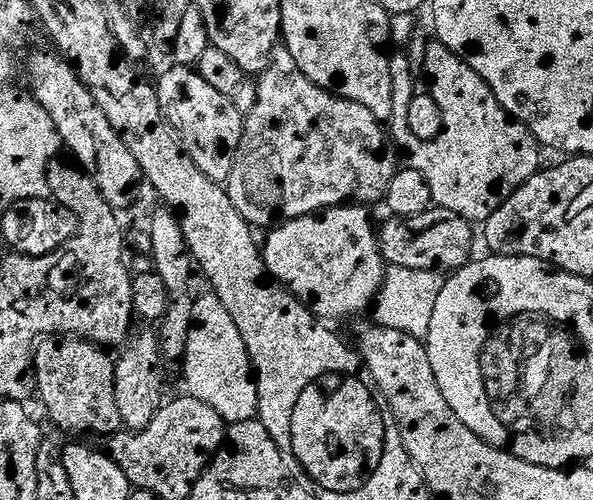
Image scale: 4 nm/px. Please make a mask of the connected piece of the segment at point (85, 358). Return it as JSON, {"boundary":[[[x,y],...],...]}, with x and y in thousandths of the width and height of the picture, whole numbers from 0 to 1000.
{"boundary":[[[88,668],[67,678],[57,690],[59,784],[79,822],[79,832],[106,864],[155,864],[160,872],[185,876],[202,862],[204,828],[197,828],[197,804],[191,798],[191,764],[194,762],[194,720],[180,714],[172,694],[130,672]]]}

